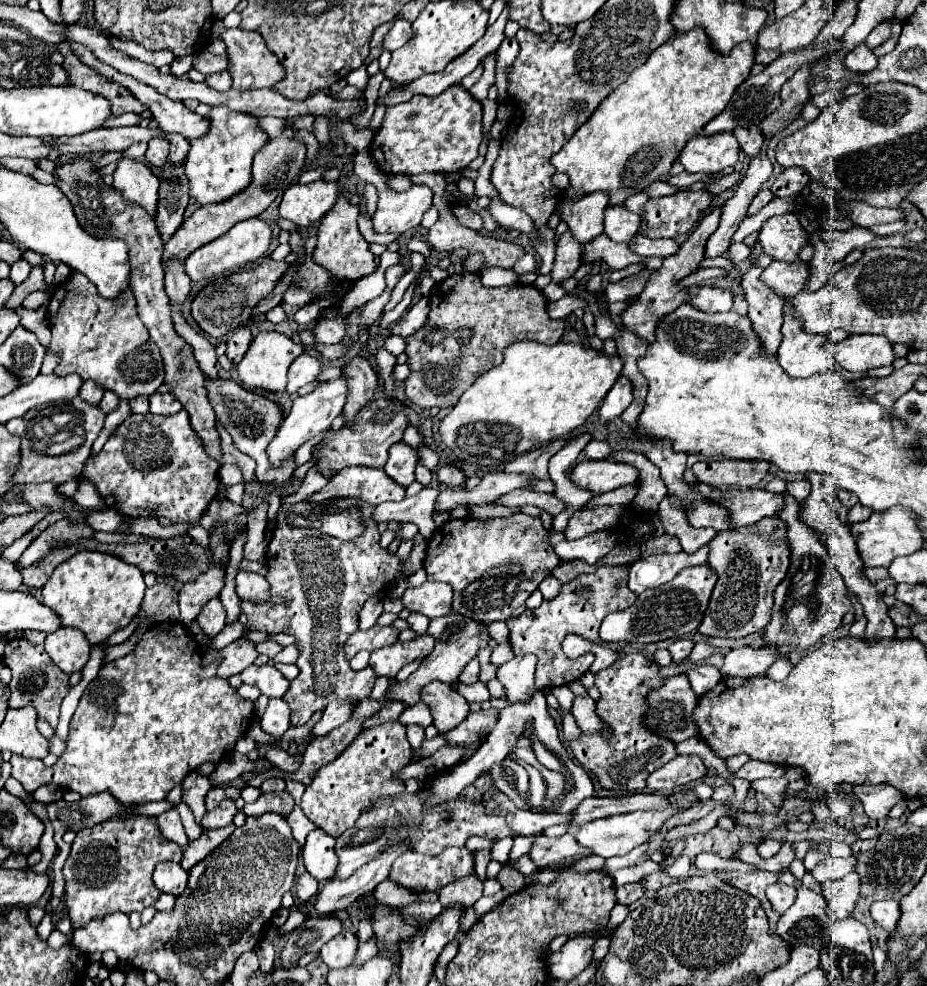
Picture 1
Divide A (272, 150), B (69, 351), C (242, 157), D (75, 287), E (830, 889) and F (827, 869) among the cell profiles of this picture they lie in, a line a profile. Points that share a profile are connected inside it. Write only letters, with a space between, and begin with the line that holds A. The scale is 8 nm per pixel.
A
B D
C
E
F

